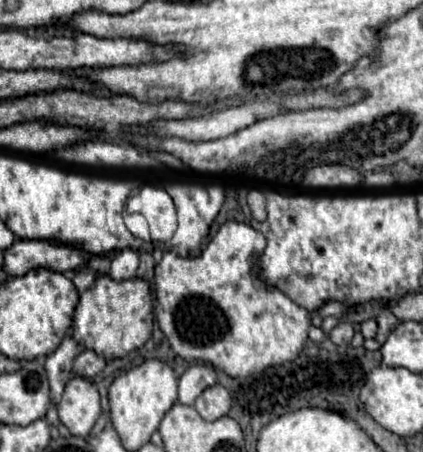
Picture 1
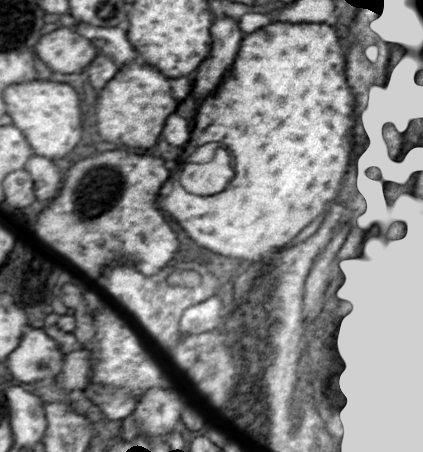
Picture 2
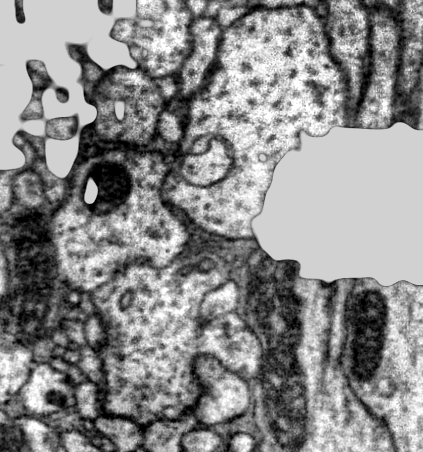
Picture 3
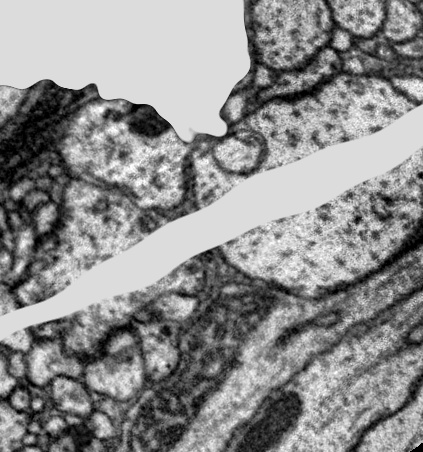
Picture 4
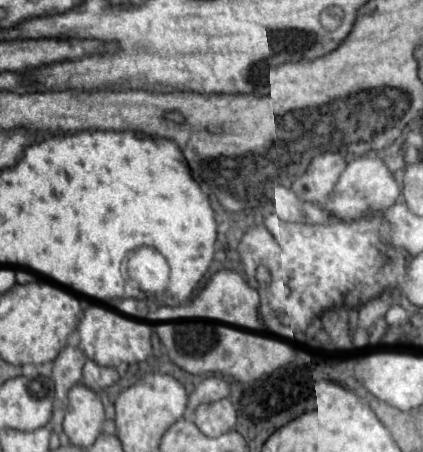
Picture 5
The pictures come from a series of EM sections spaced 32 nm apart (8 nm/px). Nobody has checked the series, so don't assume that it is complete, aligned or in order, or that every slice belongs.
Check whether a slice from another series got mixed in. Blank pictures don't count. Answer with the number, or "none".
none

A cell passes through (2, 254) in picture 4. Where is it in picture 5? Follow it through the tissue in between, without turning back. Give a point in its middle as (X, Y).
(395, 314)

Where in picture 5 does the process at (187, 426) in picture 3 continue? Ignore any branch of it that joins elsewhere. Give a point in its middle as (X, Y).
(410, 235)

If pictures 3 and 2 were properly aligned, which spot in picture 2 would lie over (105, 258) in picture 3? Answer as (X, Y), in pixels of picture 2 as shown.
(90, 261)

